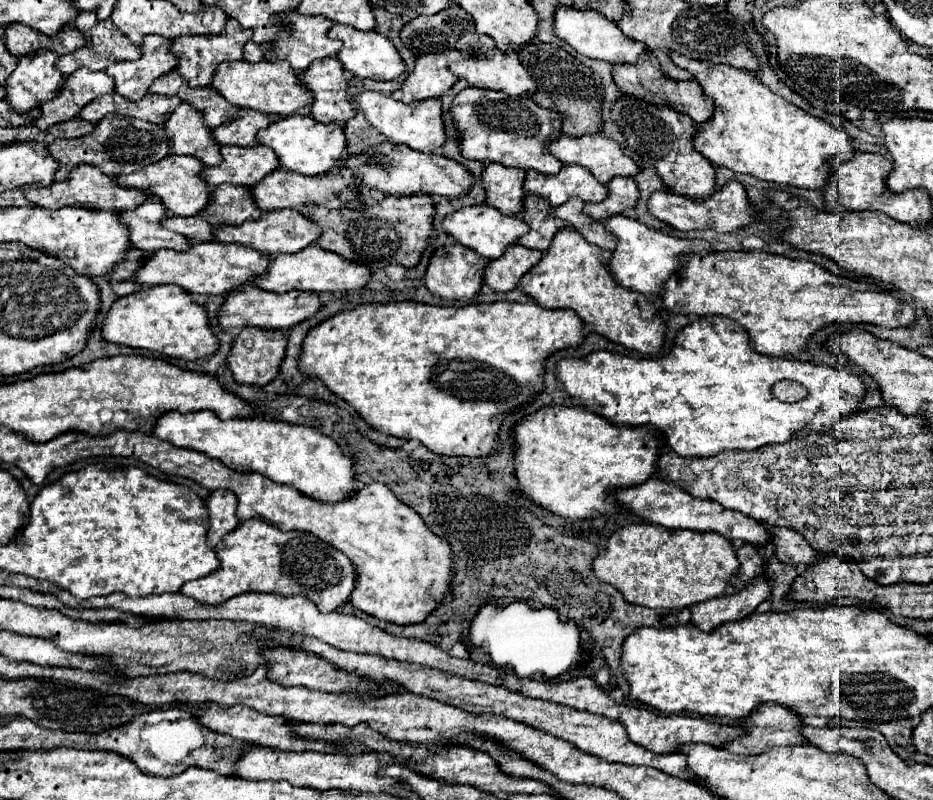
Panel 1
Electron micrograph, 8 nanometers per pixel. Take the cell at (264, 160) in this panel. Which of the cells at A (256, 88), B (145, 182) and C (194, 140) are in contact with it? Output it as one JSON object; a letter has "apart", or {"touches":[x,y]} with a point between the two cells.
{"A":"apart","B":{"touches":[203,178]},"C":{"touches":[220,161]}}

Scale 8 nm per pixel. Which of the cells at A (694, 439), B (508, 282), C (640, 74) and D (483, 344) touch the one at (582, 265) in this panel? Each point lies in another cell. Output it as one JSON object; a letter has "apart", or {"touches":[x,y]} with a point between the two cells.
{"A":{"touches":[645,355]},"B":{"touches":[529,269]},"C":"apart","D":{"touches":[561,308]}}

